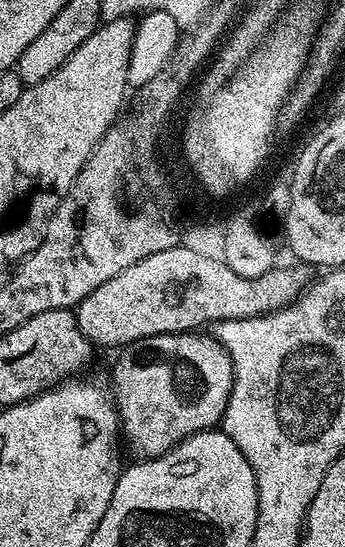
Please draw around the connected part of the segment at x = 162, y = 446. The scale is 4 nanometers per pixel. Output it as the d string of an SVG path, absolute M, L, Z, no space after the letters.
M179 331L177 335L155 335L154 337L146 337L145 339L137 339L135 343L131 344L123 352L125 353L124 356L121 357L120 360L116 363L116 368L112 371L112 387L110 386L111 394L114 396L114 402L116 405L116 414L120 417L120 429L122 432L122 439L123 442L126 444L127 450L128 447L130 450L133 451L134 454L136 454L135 458L137 460L143 461L146 459L156 459L160 455L164 455L167 453L167 451L171 451L173 447L178 446L180 442L184 439L189 439L191 435L196 435L200 431L207 431L209 429L215 428L217 424L221 422L224 418L224 410L226 409L226 405L228 404L228 398L230 397L230 389L232 388L232 358L229 357L228 352L224 350L223 347L220 346L219 343L216 342L215 338L211 334L208 335L200 335L204 333L197 333L196 331Z

